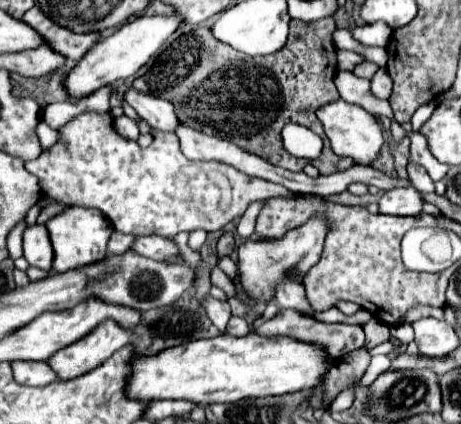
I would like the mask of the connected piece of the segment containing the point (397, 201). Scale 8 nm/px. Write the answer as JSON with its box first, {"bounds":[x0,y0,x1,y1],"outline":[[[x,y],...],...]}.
{"bounds":[379,188,421,216],"outline":[[[395,188],[381,196],[379,214],[389,216],[413,216],[421,214],[421,194],[415,188]]]}

